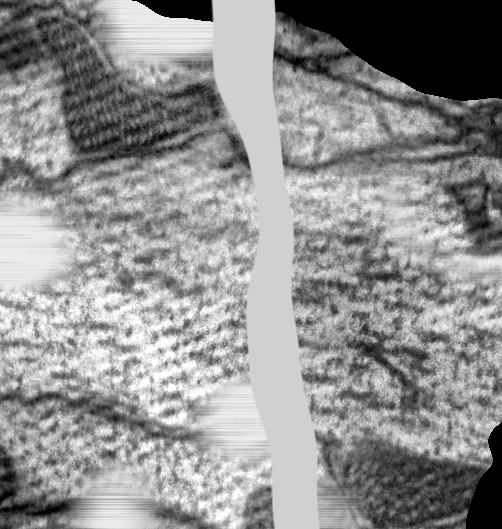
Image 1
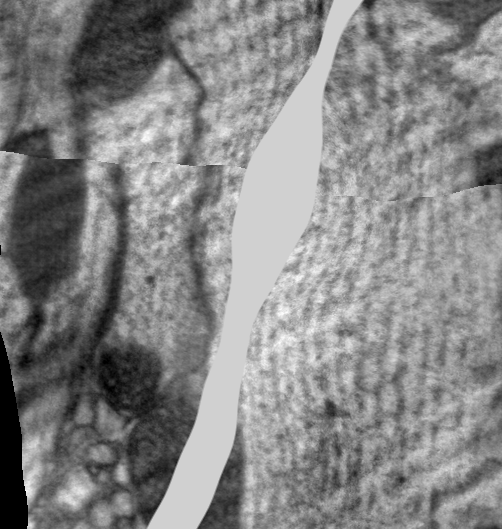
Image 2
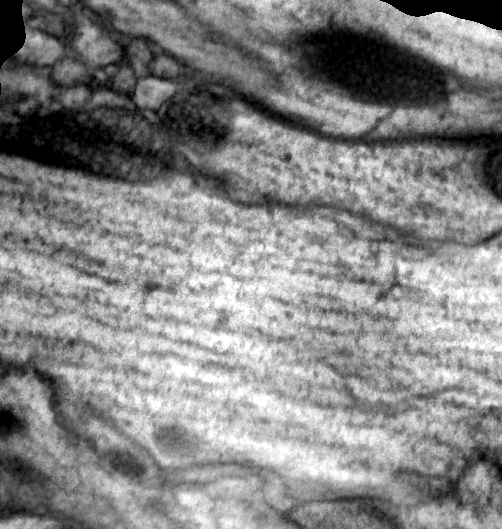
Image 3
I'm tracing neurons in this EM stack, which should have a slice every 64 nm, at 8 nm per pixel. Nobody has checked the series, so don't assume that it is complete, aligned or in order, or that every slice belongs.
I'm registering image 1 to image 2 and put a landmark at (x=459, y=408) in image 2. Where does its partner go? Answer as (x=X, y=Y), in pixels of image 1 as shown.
(x=372, y=219)

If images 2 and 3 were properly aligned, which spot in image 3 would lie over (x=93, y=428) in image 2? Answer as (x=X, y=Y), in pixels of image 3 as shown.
(x=150, y=75)

